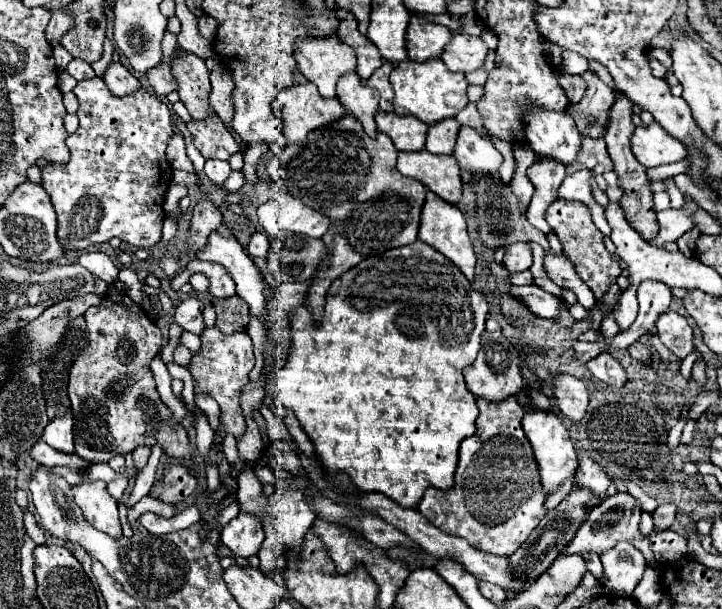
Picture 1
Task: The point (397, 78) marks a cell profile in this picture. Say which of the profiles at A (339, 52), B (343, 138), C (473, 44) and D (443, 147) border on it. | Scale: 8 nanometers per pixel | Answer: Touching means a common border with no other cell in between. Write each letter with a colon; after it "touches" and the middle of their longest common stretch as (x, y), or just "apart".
A: apart
B: apart
C: touches (449, 68)
D: touches (441, 120)

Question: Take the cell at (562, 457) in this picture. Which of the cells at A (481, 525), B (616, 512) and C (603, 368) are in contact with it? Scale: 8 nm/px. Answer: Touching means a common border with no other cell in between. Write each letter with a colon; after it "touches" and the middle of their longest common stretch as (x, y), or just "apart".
A: touches (533, 455)
B: apart
C: apart

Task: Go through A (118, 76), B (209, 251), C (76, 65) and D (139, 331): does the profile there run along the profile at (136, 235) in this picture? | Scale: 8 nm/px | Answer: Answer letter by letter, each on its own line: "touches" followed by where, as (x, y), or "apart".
A: touches (115, 94)
B: apart
C: touches (87, 78)
D: apart

